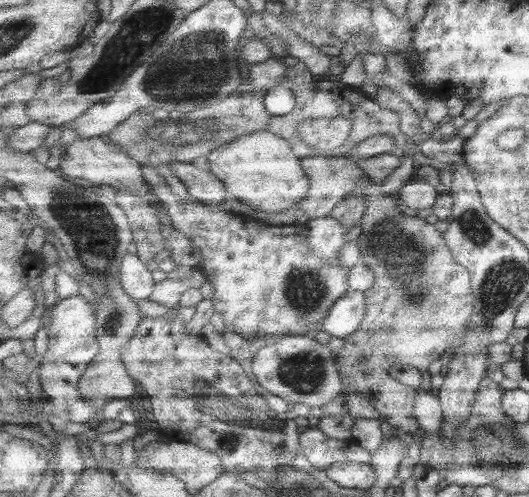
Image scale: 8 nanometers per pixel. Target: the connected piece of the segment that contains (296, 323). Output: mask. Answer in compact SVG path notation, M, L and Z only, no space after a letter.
M144 166L144 178L152 186L156 198L162 200L162 206L168 208L168 214L172 216L176 230L184 232L188 238L196 242L202 256L200 270L208 276L208 282L214 288L214 298L212 298L214 310L222 316L226 326L232 326L236 334L244 338L304 334L306 330L318 328L324 322L324 318L328 318L332 306L336 306L340 298L344 298L344 294L348 292L350 268L342 268L338 258L322 260L312 252L308 224L290 224L290 228L264 226L258 220L230 214L224 212L222 208L212 210L210 206L204 206L200 202L190 202L194 198L188 198L188 202L184 202L184 198L176 196L174 190L168 186L164 174L160 174L154 168Z

